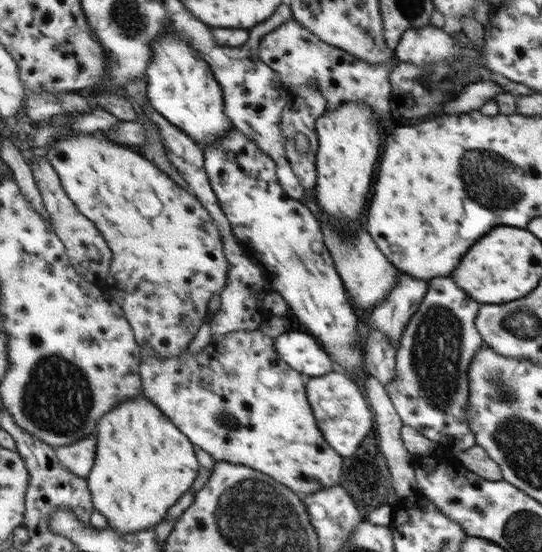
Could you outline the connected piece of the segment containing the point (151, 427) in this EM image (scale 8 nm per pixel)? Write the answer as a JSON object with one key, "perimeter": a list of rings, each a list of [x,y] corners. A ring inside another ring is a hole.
{"perimeter":[[[143,394],[120,404],[119,408],[116,406],[111,416],[103,418],[97,435],[96,465],[87,478],[93,491],[96,510],[109,519],[113,529],[123,534],[141,532],[149,526],[157,526],[164,520],[169,508],[191,489],[197,478],[200,463],[195,456],[193,442],[171,422],[170,417],[154,401],[145,398]]]}

